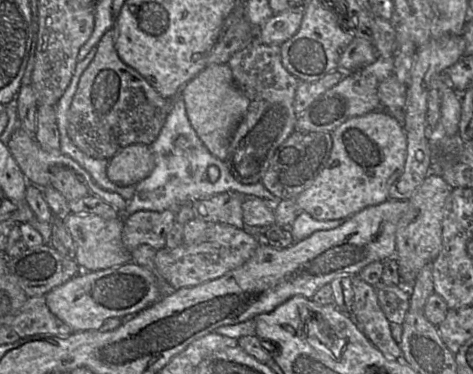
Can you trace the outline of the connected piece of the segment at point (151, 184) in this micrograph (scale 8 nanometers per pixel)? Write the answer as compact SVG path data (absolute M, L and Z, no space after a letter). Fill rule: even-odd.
M181 97L171 101L171 111L157 139L149 147L154 155L155 168L150 176L135 185L134 196L122 212L123 215L131 215L137 211L178 210L186 203L209 199L228 191L269 200L273 202L274 211L281 201L269 192L262 182L242 184L233 177L225 162L213 156L198 137L188 119L185 102ZM178 136L185 136L190 141L190 148L177 148L175 140ZM210 166L216 166L219 169L219 177L214 182L207 178L207 170Z

